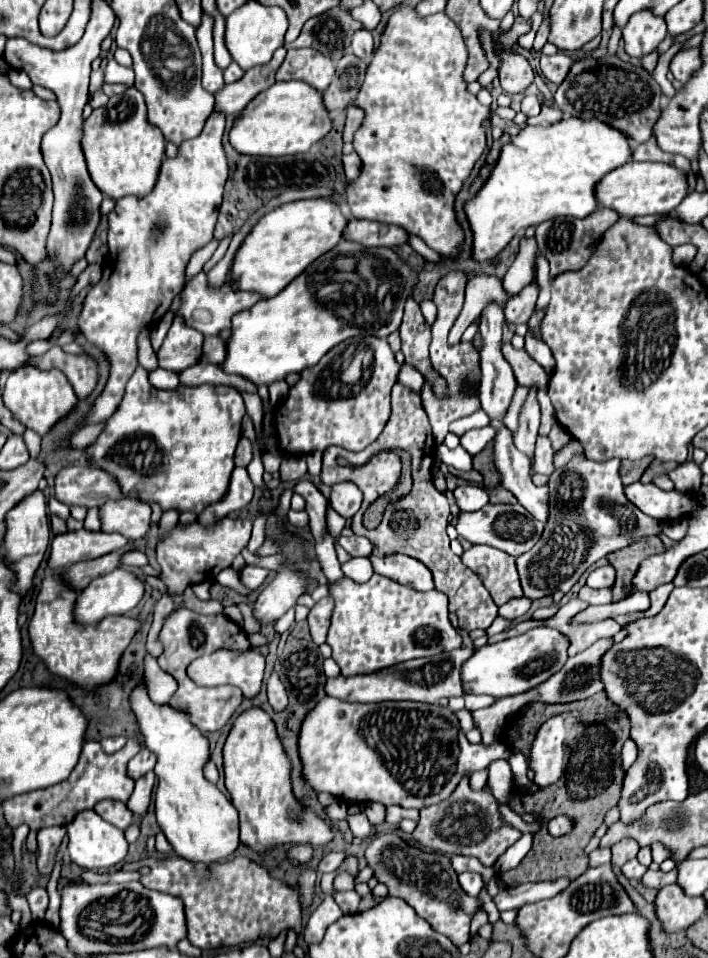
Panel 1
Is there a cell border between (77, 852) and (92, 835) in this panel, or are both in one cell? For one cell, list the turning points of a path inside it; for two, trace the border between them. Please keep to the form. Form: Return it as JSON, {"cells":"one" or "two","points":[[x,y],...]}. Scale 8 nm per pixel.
{"cells":"one","points":[[91,847]]}

